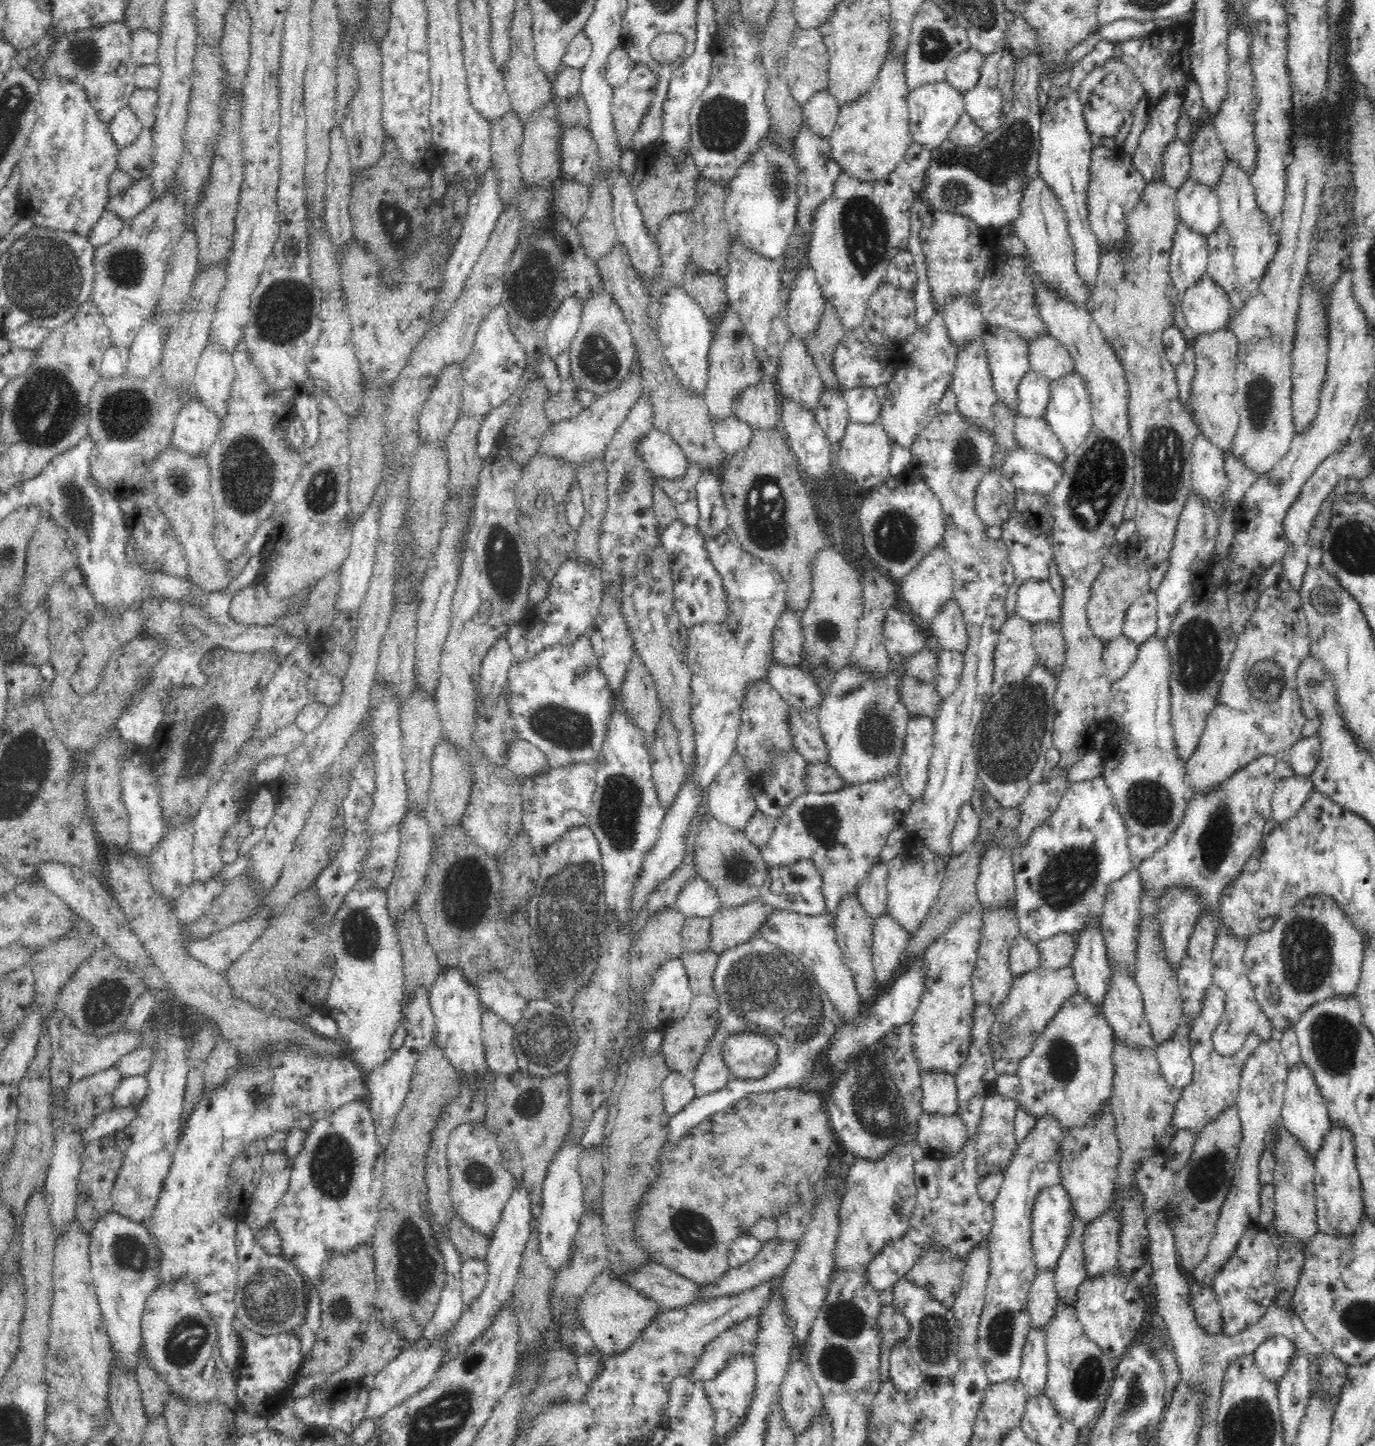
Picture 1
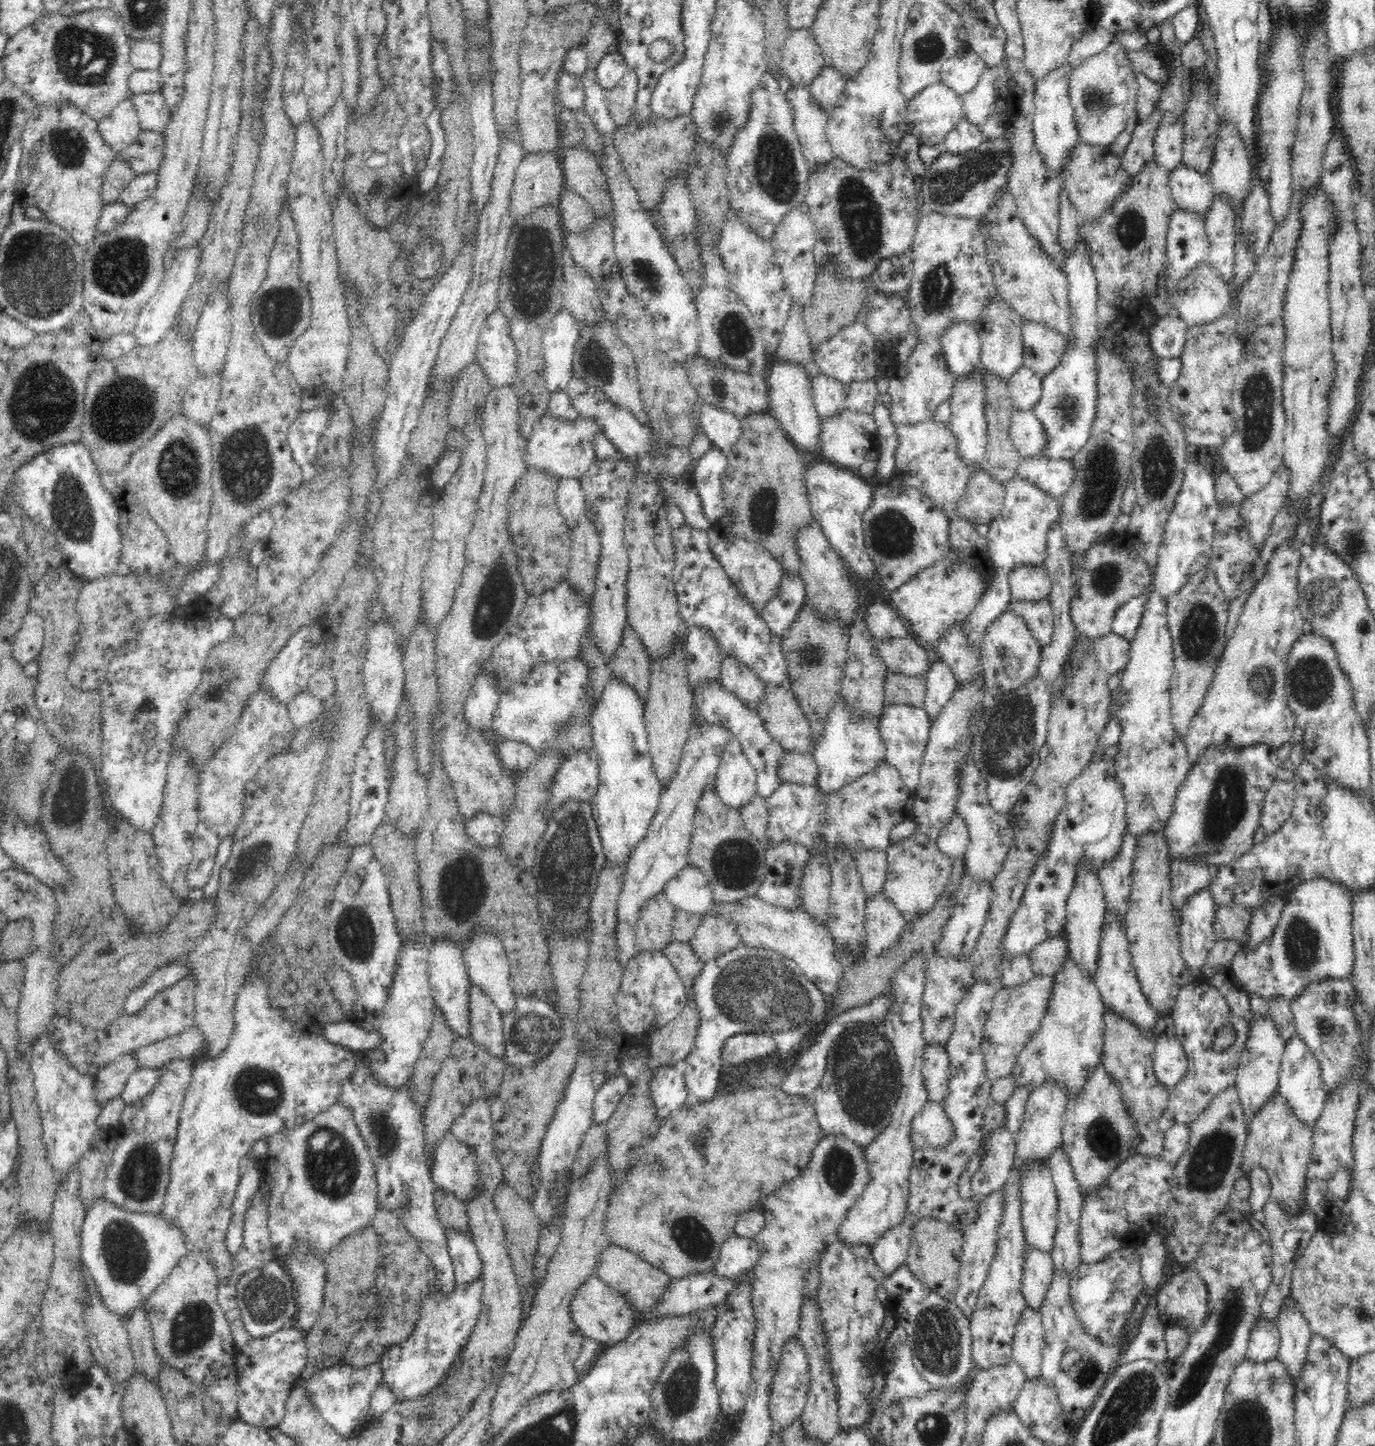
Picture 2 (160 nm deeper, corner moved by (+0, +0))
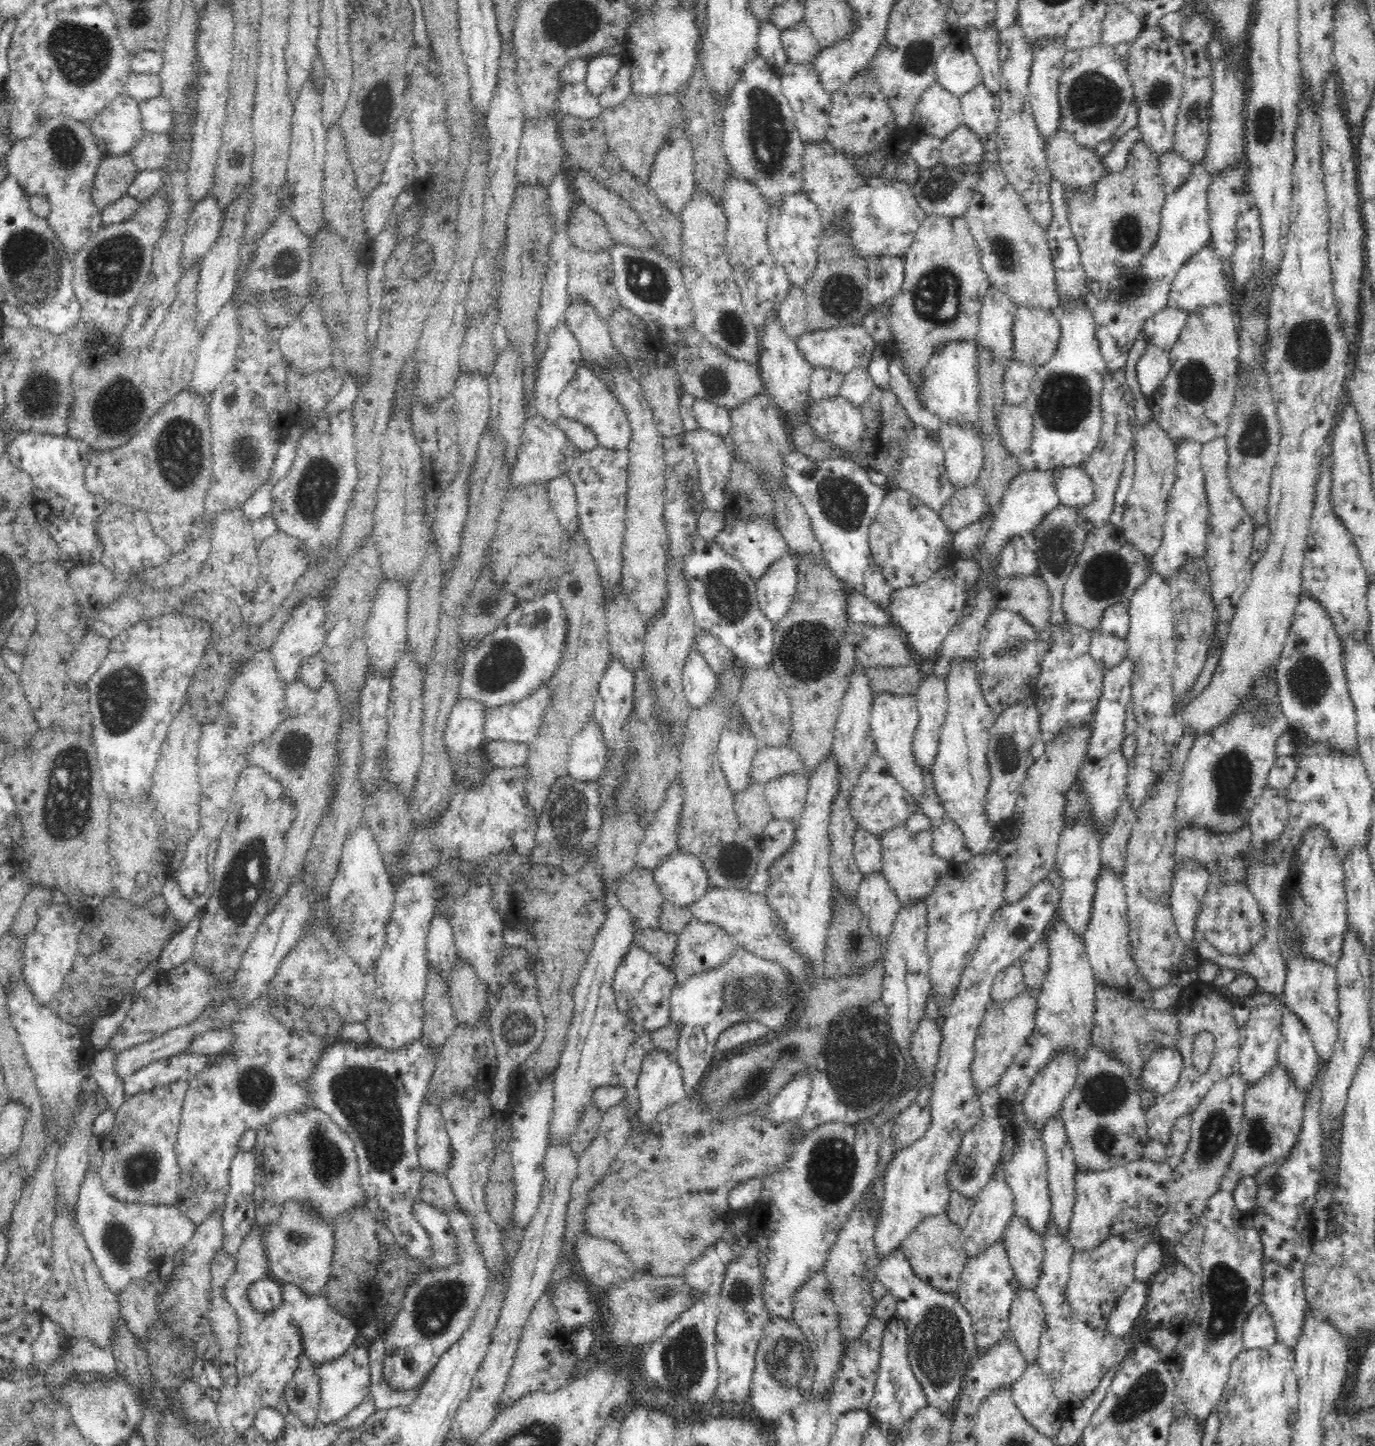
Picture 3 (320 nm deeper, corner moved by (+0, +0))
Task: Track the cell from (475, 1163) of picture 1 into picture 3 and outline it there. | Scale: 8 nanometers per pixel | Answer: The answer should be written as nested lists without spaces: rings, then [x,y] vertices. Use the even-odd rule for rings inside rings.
[[[424,1099],[416,1130],[419,1163],[422,1169],[444,1175],[451,1161],[451,1142],[445,1123],[439,1108]]]

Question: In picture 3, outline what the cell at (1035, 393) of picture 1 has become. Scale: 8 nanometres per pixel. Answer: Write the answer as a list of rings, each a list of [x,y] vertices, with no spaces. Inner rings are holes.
[[[1010,359],[1005,364],[1003,387],[1005,402],[1009,405],[1023,403],[1031,393],[1031,384],[1037,367],[1028,366],[1022,361]]]

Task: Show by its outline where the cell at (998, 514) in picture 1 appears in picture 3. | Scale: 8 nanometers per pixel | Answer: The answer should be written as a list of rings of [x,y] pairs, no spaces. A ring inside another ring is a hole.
[[[976,484],[956,491],[938,512],[944,525],[956,533],[985,518],[988,515],[988,503],[984,491]]]

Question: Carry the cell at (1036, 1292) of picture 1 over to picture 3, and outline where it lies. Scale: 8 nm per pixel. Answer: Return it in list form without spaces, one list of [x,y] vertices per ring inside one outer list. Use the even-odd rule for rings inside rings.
[[[1015,1214],[1000,1239],[1020,1286],[1035,1290],[1044,1256],[1042,1237]]]

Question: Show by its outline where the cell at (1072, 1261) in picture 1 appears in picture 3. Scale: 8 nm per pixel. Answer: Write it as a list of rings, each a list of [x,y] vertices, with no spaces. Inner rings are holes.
[[[1060,1116],[1048,1119],[1041,1130],[1041,1139],[1043,1140],[1047,1164],[1047,1181],[1051,1197],[1052,1221],[1054,1221],[1056,1227],[1060,1229],[1060,1235],[1067,1240],[1067,1232],[1073,1213],[1073,1202],[1076,1198],[1075,1174],[1077,1173],[1077,1166],[1075,1164],[1075,1156],[1072,1145],[1070,1144],[1070,1139],[1068,1139],[1066,1129],[1064,1128],[1064,1120],[1062,1120]]]

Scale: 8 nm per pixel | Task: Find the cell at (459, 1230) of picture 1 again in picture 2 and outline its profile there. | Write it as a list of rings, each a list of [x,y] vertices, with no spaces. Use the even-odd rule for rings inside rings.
[[[436,1186],[433,1195],[437,1217],[443,1226],[458,1231],[466,1231],[469,1234],[469,1220],[465,1204],[452,1191],[442,1187]]]

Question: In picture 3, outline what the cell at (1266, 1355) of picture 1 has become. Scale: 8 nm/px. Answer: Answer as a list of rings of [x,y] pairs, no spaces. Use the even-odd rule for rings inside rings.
[[[1260,1301],[1251,1310],[1242,1327],[1243,1348],[1262,1351],[1277,1342],[1277,1332],[1267,1311],[1266,1305]]]

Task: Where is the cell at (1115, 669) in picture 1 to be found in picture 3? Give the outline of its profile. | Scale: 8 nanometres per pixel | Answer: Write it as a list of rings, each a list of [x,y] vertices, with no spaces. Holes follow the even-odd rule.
[[[1092,631],[1089,651],[1101,670],[1105,671],[1127,656],[1127,640],[1103,631]]]

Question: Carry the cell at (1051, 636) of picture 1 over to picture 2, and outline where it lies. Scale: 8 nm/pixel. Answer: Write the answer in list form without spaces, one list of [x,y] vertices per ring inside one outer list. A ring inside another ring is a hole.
[[[1011,597],[1009,610],[1019,614],[1036,641],[1042,646],[1050,644],[1054,634],[1054,615],[1049,597],[1039,601],[1018,601]]]

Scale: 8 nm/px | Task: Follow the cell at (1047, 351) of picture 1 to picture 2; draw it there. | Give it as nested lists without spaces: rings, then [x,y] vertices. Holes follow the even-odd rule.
[[[1025,320],[1021,333],[1023,336],[1023,366],[1045,377],[1059,363],[1066,348],[1066,338],[1056,329],[1041,322]]]

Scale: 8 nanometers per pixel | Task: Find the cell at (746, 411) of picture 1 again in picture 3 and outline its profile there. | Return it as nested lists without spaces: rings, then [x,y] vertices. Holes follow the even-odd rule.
[[[692,323],[677,344],[675,363],[681,379],[682,390],[696,399],[709,399],[728,410],[738,407],[741,402],[764,392],[763,379],[758,365],[737,361],[724,351],[714,347]]]

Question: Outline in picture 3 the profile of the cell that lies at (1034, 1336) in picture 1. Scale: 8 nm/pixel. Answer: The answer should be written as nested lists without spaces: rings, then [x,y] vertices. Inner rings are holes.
[[[1022,1286],[1015,1290],[1009,1310],[1009,1327],[1027,1364],[1036,1363],[1039,1340],[1046,1324],[1044,1308],[1035,1290]]]

